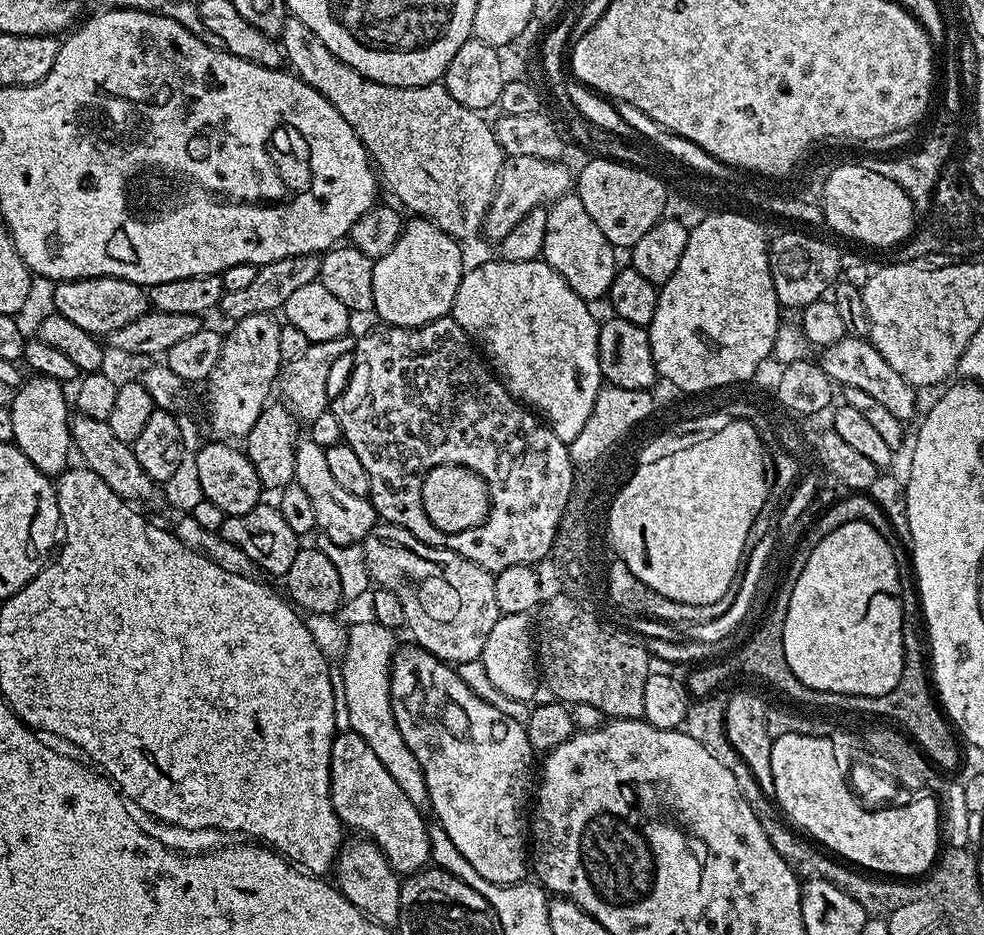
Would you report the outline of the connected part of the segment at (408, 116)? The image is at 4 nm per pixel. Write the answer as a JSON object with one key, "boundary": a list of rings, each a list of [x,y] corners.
{"boundary":[[[289,15],[285,19],[282,30],[278,37],[278,43],[282,49],[283,59],[286,61],[287,67],[291,69],[295,75],[299,76],[302,82],[306,82],[314,90],[318,90],[318,94],[322,94],[322,98],[326,98],[330,102],[330,106],[334,106],[334,110],[338,110],[338,114],[342,114],[342,118],[346,118],[346,122],[350,122],[350,130],[354,130],[354,134],[358,134],[358,138],[362,142],[362,146],[366,149],[369,157],[378,169],[379,179],[405,204],[421,220],[429,220],[434,226],[438,226],[438,230],[442,230],[446,234],[450,234],[458,242],[465,242],[471,236],[479,237],[484,227],[484,219],[486,218],[486,210],[490,206],[490,202],[494,198],[494,190],[498,182],[498,174],[502,170],[506,159],[504,151],[501,150],[500,144],[496,140],[496,133],[493,125],[483,120],[481,113],[475,108],[467,108],[458,102],[454,102],[454,98],[450,98],[450,94],[444,89],[443,83],[427,84],[426,86],[414,86],[413,88],[399,88],[398,86],[386,86],[382,82],[374,82],[370,78],[366,78],[362,74],[358,74],[358,70],[354,70],[350,66],[346,66],[346,62],[342,62],[331,52],[326,46],[326,42],[322,42],[322,38],[318,38],[318,34],[314,34],[314,30],[310,30],[310,26],[306,26],[297,16]]]}

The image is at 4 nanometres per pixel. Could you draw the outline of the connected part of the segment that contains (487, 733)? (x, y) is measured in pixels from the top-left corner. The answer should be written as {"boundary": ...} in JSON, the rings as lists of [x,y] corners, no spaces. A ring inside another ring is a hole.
{"boundary":[[[400,646],[392,653],[392,666],[389,672],[391,708],[394,710],[394,722],[398,726],[402,738],[406,738],[406,746],[410,746],[414,758],[418,758],[420,769],[426,778],[428,797],[432,803],[431,815],[445,828],[446,834],[450,836],[450,841],[454,842],[459,853],[470,862],[470,866],[474,866],[474,870],[478,870],[478,874],[482,878],[486,878],[486,882],[494,882],[495,884],[521,883],[527,877],[524,875],[529,875],[530,872],[530,848],[526,843],[526,808],[524,812],[524,799],[527,796],[529,799],[530,796],[530,788],[528,792],[528,771],[531,770],[532,759],[534,759],[534,753],[528,741],[528,735],[524,730],[524,725],[521,721],[502,714],[502,710],[490,706],[490,702],[478,698],[478,694],[474,694],[474,690],[470,690],[470,686],[466,686],[466,682],[453,665],[439,660],[437,656],[430,654],[425,648],[419,646],[411,647],[404,648],[404,646]]]}

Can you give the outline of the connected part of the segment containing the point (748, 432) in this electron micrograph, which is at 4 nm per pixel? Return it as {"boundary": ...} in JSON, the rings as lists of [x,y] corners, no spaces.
{"boundary":[[[732,418],[732,427],[725,428],[724,432],[720,432],[718,436],[712,438],[712,440],[705,440],[704,443],[696,445],[694,448],[688,448],[684,452],[676,452],[675,455],[667,456],[667,459],[660,460],[660,464],[650,464],[645,467],[643,471],[639,472],[635,480],[632,480],[631,484],[628,484],[628,488],[624,489],[623,495],[616,500],[616,506],[612,512],[612,533],[610,533],[610,544],[613,546],[613,550],[619,556],[622,562],[626,562],[628,572],[634,574],[634,578],[638,578],[638,582],[646,582],[646,586],[650,586],[652,590],[658,590],[658,594],[666,594],[666,598],[675,598],[678,602],[694,602],[695,604],[701,604],[702,602],[715,602],[717,598],[722,598],[722,594],[726,594],[726,590],[730,590],[730,582],[734,578],[736,572],[741,571],[742,565],[740,559],[744,553],[744,547],[746,546],[746,538],[750,534],[750,530],[754,526],[754,522],[758,518],[758,514],[762,510],[762,506],[768,501],[768,494],[770,491],[770,464],[764,461],[764,444],[765,441],[756,432],[756,428],[749,420],[743,418]]]}

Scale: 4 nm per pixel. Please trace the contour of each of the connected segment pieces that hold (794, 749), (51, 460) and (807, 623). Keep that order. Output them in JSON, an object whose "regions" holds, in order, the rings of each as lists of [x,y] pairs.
{"regions":[[[[782,734],[772,743],[772,792],[783,815],[817,845],[857,869],[888,878],[923,877],[935,865],[942,848],[942,812],[937,801],[920,800],[912,808],[876,812],[876,816],[860,812],[840,784],[840,772],[836,772],[836,760],[832,760],[836,747],[829,737],[810,734]]],[[[35,374],[29,377],[15,389],[14,398],[8,404],[14,431],[12,440],[38,470],[56,478],[69,465],[68,458],[72,455],[70,411],[64,394],[66,388],[54,378]]],[[[855,520],[846,522],[838,526],[838,530],[830,530],[818,546],[812,548],[806,558],[805,569],[799,575],[794,585],[794,592],[790,595],[790,606],[786,613],[785,630],[782,634],[782,646],[785,647],[786,662],[790,669],[798,676],[799,681],[806,686],[813,687],[814,690],[837,691],[842,694],[856,694],[862,696],[881,696],[890,694],[894,686],[898,686],[898,678],[902,678],[904,669],[903,634],[902,634],[902,612],[903,602],[900,601],[899,570],[896,565],[895,554],[892,553],[891,546],[887,544],[886,538],[874,528],[867,524],[865,520]]]]}

